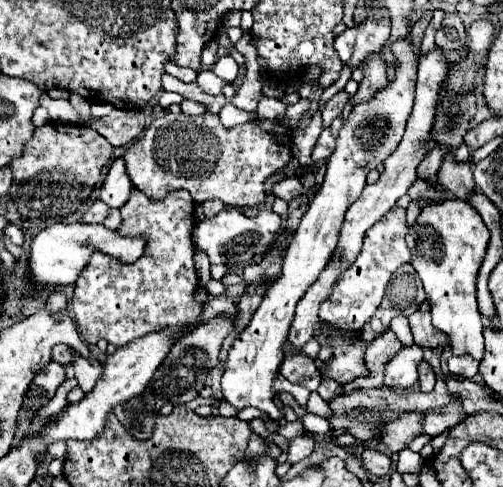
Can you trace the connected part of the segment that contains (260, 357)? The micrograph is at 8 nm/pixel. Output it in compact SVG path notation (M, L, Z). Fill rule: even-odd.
M399 40L393 44L393 54L399 64L395 68L395 80L387 84L371 102L357 104L349 118L345 120L339 138L335 140L335 150L329 158L325 182L315 194L309 210L301 218L301 224L287 248L283 258L281 274L269 286L261 306L257 308L251 324L239 334L229 350L227 366L223 372L223 398L237 410L245 406L255 406L273 420L279 420L281 410L275 406L273 380L279 374L283 362L283 344L287 342L289 328L295 316L295 306L305 294L305 290L317 280L325 264L329 262L333 248L337 248L337 236L345 218L347 208L361 196L365 188L365 178L369 170L375 170L387 156L391 156L403 138L409 112L413 108L415 78L417 78L417 56L411 52L411 40Z

